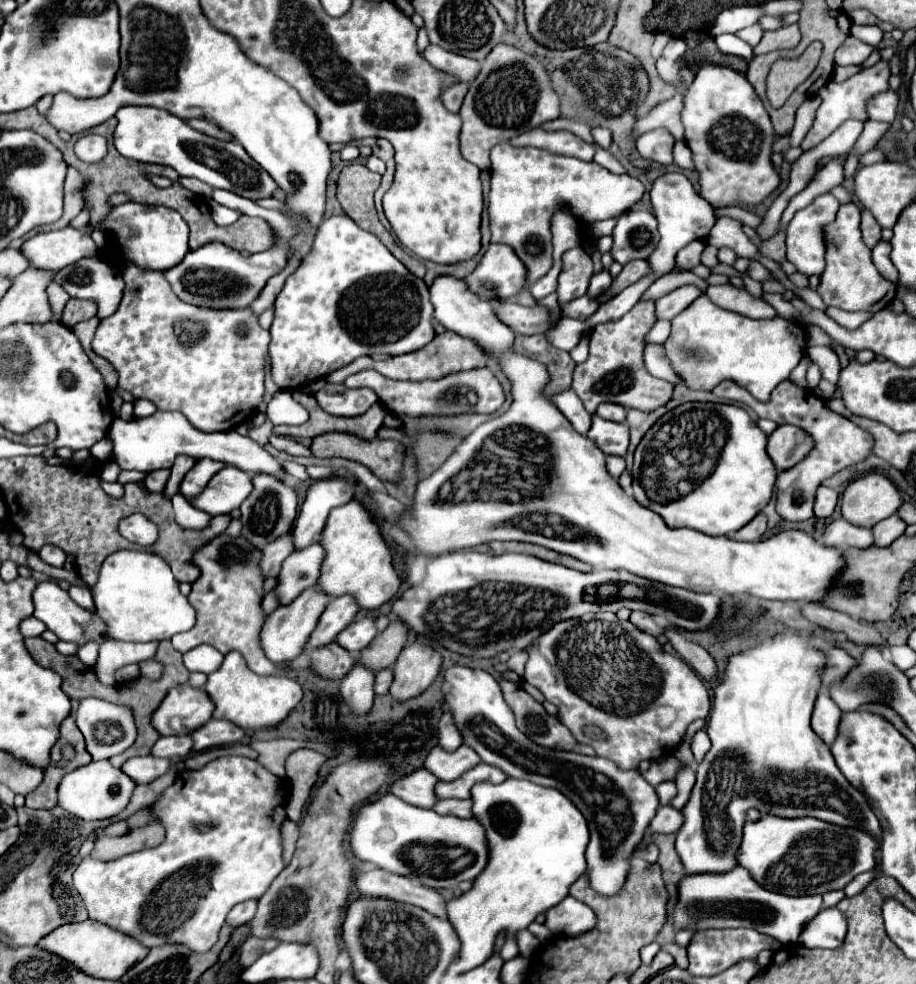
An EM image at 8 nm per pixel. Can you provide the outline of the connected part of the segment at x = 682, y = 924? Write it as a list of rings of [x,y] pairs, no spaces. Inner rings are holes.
[[[735,867],[725,875],[691,875],[679,883],[679,901],[675,905],[675,929],[723,929],[751,927],[781,943],[795,943],[809,919],[821,911],[821,895],[789,897],[765,891],[743,867]]]

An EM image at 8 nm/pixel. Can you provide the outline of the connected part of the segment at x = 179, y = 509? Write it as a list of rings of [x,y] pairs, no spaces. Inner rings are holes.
[[[179,493],[173,495],[171,501],[173,501],[173,509],[175,509],[175,521],[177,521],[181,527],[185,527],[185,529],[203,529],[203,527],[209,525],[211,515],[195,509],[195,507],[191,507],[191,505],[185,501],[185,497],[181,497]]]

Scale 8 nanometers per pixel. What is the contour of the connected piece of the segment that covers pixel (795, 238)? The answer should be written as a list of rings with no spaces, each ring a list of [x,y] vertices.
[[[821,195],[817,197],[809,207],[795,213],[787,227],[787,261],[795,265],[797,273],[801,275],[821,275],[825,269],[825,243],[823,243],[823,225],[831,223],[835,219],[835,213],[839,209],[839,201],[833,195]]]

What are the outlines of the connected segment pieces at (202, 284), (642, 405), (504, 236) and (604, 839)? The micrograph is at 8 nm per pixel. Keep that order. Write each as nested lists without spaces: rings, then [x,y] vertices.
[[[213,189],[213,199],[217,203],[229,207],[229,209],[241,211],[243,215],[261,215],[261,217],[265,217],[265,221],[273,227],[273,231],[277,235],[275,247],[269,249],[269,251],[263,251],[263,253],[243,257],[235,249],[229,249],[227,245],[209,243],[209,245],[203,245],[199,249],[189,251],[185,255],[185,259],[177,267],[171,267],[163,275],[171,283],[173,293],[185,303],[193,303],[193,305],[209,307],[209,309],[241,309],[241,307],[249,307],[251,301],[259,295],[259,291],[265,287],[267,279],[277,275],[285,267],[285,259],[287,259],[287,251],[289,251],[287,241],[297,233],[297,227],[287,217],[283,217],[279,211],[259,207],[255,201],[239,197],[239,195],[231,193],[231,191]]]
[[[641,301],[619,321],[597,325],[591,331],[589,357],[585,363],[575,367],[573,375],[573,391],[579,395],[589,413],[595,413],[597,405],[603,401],[613,401],[623,407],[635,407],[641,411],[655,411],[671,399],[673,385],[649,375],[643,365],[643,339],[655,321],[655,303]]]
[[[508,145],[504,149],[492,149],[490,153],[491,171],[490,171],[490,191],[489,191],[489,227],[491,227],[491,243],[505,243],[513,247],[513,251],[519,255],[519,259],[525,263],[529,277],[527,277],[527,287],[535,283],[539,277],[543,277],[551,269],[551,217],[559,207],[569,207],[569,211],[585,221],[593,223],[599,219],[609,219],[617,217],[623,211],[631,209],[643,195],[643,183],[631,175],[615,175],[607,171],[605,167],[597,163],[587,163],[575,157],[567,155],[557,155],[549,151],[531,151],[527,153],[523,149]]]
[[[451,667],[445,673],[445,689],[447,709],[453,713],[465,745],[473,747],[483,763],[503,769],[509,777],[555,787],[577,805],[591,831],[587,847],[589,885],[599,895],[617,895],[629,875],[629,857],[641,843],[645,829],[659,807],[659,797],[653,785],[649,785],[639,771],[623,771],[603,757],[537,747],[537,743],[517,729],[515,715],[505,703],[499,683],[487,671]]]

